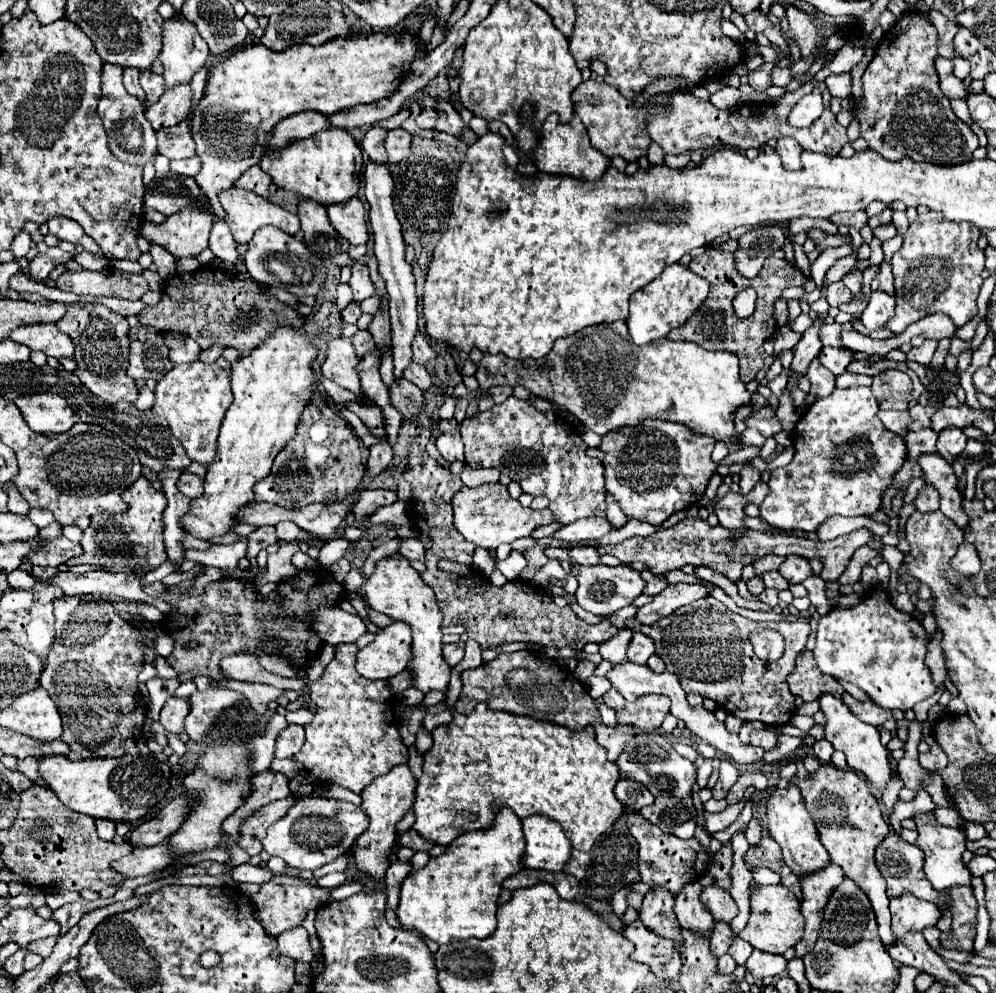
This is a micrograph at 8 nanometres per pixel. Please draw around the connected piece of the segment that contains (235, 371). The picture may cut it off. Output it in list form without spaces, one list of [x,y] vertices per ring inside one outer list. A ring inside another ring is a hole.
[[[281,327],[269,333],[269,337],[265,337],[263,343],[257,345],[247,357],[239,357],[235,363],[231,363],[231,385],[233,385],[235,399],[221,423],[221,433],[217,439],[217,457],[207,467],[205,493],[191,501],[191,509],[181,521],[183,529],[189,531],[193,537],[209,541],[211,537],[219,537],[227,533],[237,523],[235,513],[239,511],[239,507],[253,501],[253,485],[269,475],[277,453],[287,445],[289,439],[295,437],[301,411],[309,403],[311,395],[317,393],[319,379],[311,367],[315,359],[317,359],[317,345],[311,343],[309,335],[303,329]]]

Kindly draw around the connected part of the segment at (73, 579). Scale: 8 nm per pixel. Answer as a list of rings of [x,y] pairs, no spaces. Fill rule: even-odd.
[[[65,571],[51,579],[51,583],[59,585],[67,595],[81,593],[101,593],[107,597],[121,597],[129,601],[143,601],[158,608],[162,613],[173,613],[175,609],[163,599],[149,598],[139,585],[139,577],[135,573],[113,573],[113,571],[89,571],[89,573],[73,573]]]

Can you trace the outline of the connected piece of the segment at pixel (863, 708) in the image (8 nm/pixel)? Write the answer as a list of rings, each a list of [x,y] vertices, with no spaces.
[[[845,693],[843,701],[845,701],[845,705],[849,705],[849,709],[853,709],[853,713],[861,721],[865,721],[869,725],[883,725],[887,721],[887,717],[889,717],[889,711],[887,709],[881,709],[875,703],[861,703],[855,697],[851,697],[849,693]]]

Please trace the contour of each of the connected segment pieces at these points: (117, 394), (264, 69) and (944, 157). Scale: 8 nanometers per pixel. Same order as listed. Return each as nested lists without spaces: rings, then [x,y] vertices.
[[[85,305],[85,307],[69,307],[67,315],[57,323],[59,331],[67,333],[73,339],[75,345],[75,375],[79,381],[101,401],[105,403],[119,403],[119,401],[129,401],[133,403],[137,399],[137,387],[135,381],[127,375],[127,355],[129,355],[129,325],[127,319],[105,305]]]
[[[371,33],[337,37],[319,47],[301,43],[279,53],[269,51],[261,43],[245,45],[245,49],[237,49],[233,57],[211,67],[207,71],[205,99],[201,99],[199,111],[223,111],[223,115],[193,115],[191,133],[201,159],[201,171],[195,175],[195,181],[213,203],[215,215],[219,219],[225,217],[217,193],[231,187],[249,167],[261,161],[279,121],[301,111],[333,115],[353,105],[389,97],[401,77],[409,73],[409,65],[417,53],[421,53],[417,37],[409,33],[403,37]]]
[[[915,9],[905,11],[883,35],[873,61],[861,77],[863,97],[855,103],[853,117],[861,125],[861,137],[867,141],[867,147],[889,161],[911,157],[913,161],[957,165],[971,161],[973,151],[979,145],[977,135],[951,111],[949,99],[939,89],[939,79],[933,67],[937,43],[937,29],[927,15]]]

